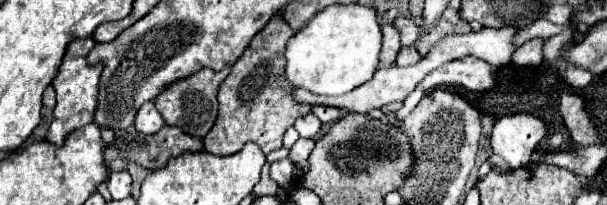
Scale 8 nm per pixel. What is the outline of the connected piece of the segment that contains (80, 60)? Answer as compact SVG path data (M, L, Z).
M84 37L80 41L72 41L66 49L66 55L56 71L56 77L52 81L52 87L56 89L56 107L54 107L54 121L50 123L50 129L48 129L48 135L46 139L52 141L54 145L62 145L64 143L64 137L74 131L74 129L80 129L88 123L92 123L92 117L96 113L96 105L98 105L98 83L100 83L100 77L102 77L102 63L96 63L96 65L90 65L88 63L88 53L90 49L96 45L94 37Z

